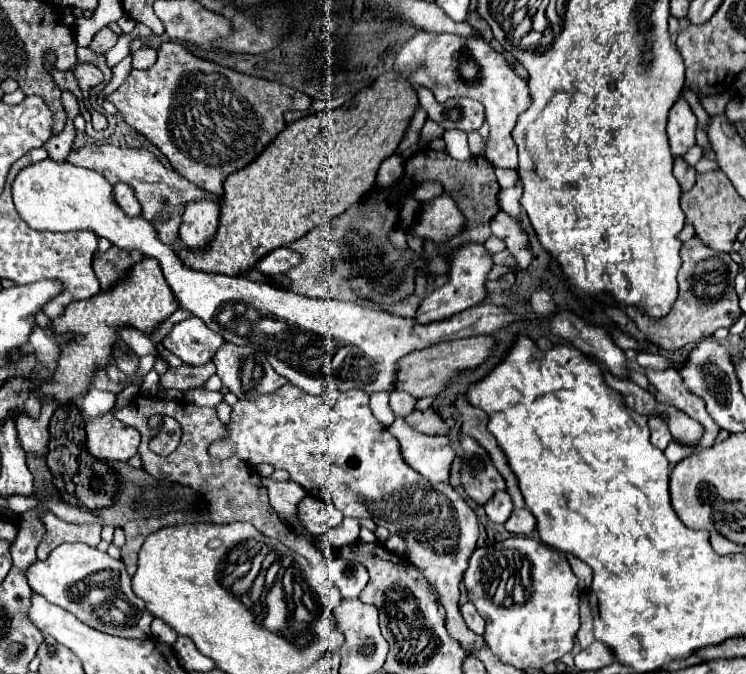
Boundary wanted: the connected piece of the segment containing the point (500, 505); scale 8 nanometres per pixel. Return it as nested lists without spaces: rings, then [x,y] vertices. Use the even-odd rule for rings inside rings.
[[[500,491],[500,493],[494,495],[494,499],[490,499],[484,505],[484,509],[486,509],[486,515],[488,515],[490,521],[506,523],[510,513],[512,513],[512,499],[510,499],[510,495],[506,491]]]

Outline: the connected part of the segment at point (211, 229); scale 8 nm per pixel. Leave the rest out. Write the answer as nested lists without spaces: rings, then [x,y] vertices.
[[[194,201],[186,207],[180,239],[188,249],[206,249],[220,225],[220,207],[212,201]]]

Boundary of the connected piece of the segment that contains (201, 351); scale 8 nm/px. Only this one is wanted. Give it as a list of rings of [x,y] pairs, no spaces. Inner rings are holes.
[[[188,317],[176,323],[162,341],[166,349],[188,365],[208,363],[222,343],[224,339],[216,331],[208,329],[200,317]]]

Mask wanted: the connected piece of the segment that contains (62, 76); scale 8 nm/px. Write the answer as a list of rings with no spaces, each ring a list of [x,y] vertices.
[[[48,53],[46,61],[48,61],[48,69],[50,69],[50,73],[52,73],[56,85],[58,85],[62,91],[72,91],[74,95],[82,95],[82,91],[80,91],[80,87],[78,87],[78,81],[76,81],[76,77],[74,77],[72,71],[56,71],[56,69],[54,69],[54,57],[52,57],[52,53]]]

